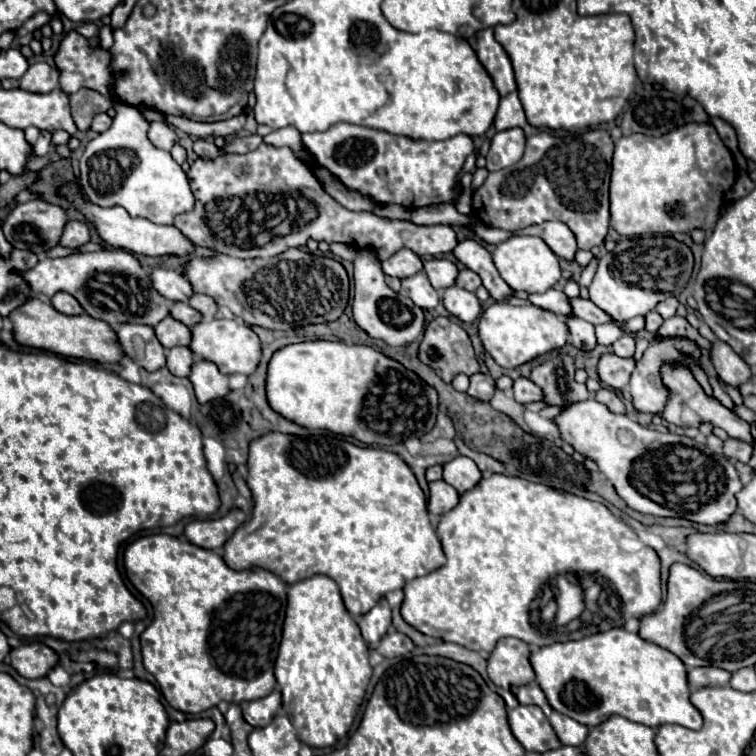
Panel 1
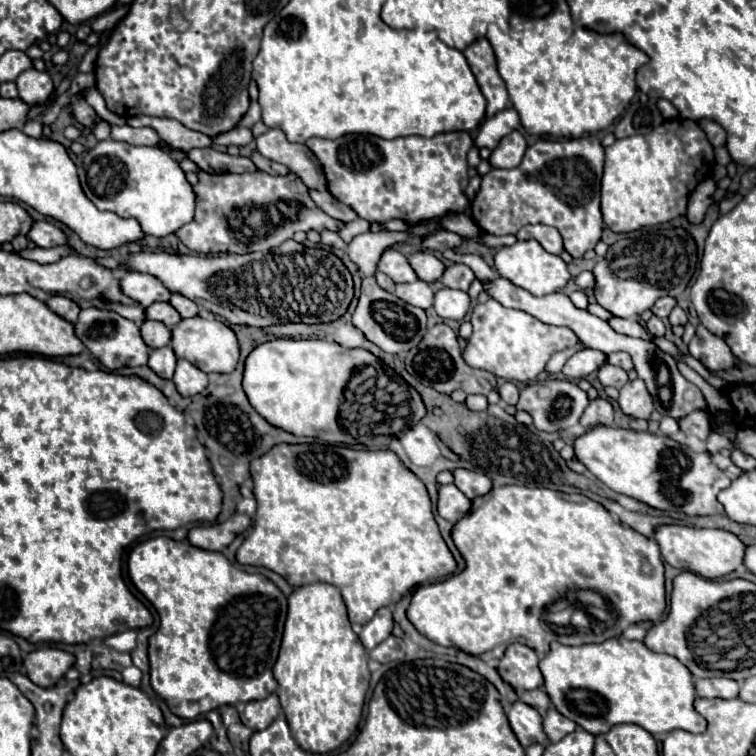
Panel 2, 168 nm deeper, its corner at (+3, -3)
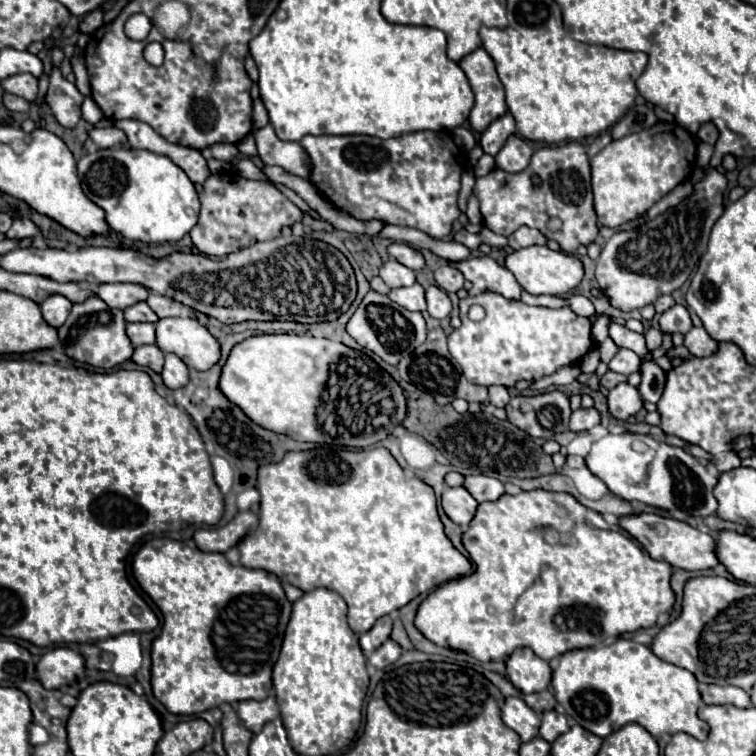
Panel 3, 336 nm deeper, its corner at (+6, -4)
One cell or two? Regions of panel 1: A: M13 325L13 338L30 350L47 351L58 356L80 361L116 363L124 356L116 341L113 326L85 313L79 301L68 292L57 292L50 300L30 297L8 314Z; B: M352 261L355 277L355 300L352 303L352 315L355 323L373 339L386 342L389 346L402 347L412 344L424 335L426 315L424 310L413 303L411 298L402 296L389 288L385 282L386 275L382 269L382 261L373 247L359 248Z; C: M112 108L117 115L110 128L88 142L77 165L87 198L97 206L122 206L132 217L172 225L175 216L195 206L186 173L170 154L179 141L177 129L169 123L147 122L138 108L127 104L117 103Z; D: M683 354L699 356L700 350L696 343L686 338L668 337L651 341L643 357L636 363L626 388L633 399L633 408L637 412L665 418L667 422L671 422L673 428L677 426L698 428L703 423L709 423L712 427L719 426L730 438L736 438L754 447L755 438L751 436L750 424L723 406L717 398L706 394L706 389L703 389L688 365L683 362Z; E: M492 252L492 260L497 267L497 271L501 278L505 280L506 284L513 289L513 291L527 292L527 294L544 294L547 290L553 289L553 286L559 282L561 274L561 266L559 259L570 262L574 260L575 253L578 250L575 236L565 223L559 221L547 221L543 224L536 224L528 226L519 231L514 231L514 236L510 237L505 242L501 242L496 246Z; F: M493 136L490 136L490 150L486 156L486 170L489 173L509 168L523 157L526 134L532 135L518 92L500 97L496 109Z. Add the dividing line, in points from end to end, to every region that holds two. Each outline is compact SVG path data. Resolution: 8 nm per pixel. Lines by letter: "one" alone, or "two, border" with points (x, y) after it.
A: two, border (49, 300), (53, 306), (64, 314), (85, 313)
B: one
C: two, border (150, 123), (146, 132), (148, 139), (156, 147), (169, 151)
D: two, border (682, 361), (670, 360), (658, 369), (659, 379), (667, 390), (666, 401), (659, 416)
E: two, border (514, 235), (536, 235), (559, 258)
F: two, border (493, 132), (517, 126), (526, 133)

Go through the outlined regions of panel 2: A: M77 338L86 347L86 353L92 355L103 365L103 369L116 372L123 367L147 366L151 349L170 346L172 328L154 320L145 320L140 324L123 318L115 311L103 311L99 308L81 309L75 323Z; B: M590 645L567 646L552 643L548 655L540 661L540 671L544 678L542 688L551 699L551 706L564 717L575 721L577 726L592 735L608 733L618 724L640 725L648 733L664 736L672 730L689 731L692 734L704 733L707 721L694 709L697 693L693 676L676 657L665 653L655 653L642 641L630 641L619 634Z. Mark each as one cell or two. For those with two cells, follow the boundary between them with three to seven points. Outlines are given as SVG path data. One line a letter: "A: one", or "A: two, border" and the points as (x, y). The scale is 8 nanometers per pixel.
A: two, border (139, 324), (141, 338), (151, 348)
B: one

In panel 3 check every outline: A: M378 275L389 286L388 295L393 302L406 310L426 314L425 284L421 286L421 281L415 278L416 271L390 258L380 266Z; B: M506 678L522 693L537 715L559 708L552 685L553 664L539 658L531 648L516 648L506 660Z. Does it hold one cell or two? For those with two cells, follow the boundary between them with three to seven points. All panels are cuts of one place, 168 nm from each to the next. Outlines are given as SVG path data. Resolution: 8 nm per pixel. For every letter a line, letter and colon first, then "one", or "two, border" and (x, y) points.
A: two, border (417, 281), (407, 286), (390, 289)
B: two, border (550, 688), (536, 692), (522, 695)

